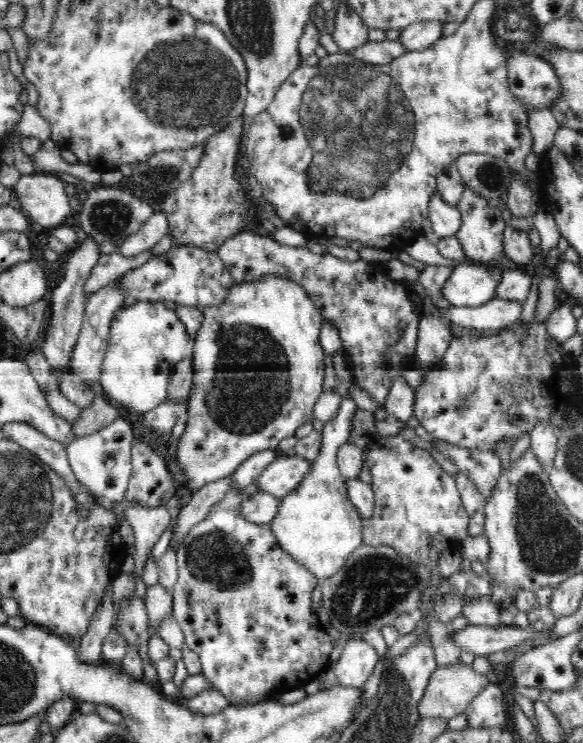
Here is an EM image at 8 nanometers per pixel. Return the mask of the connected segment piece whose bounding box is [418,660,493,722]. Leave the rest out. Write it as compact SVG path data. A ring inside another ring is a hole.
M461 660L456 664L438 666L418 704L418 715L420 719L436 717L436 719L446 719L448 722L453 716L464 713L471 700L491 682L493 679L479 672L475 665L466 665Z

